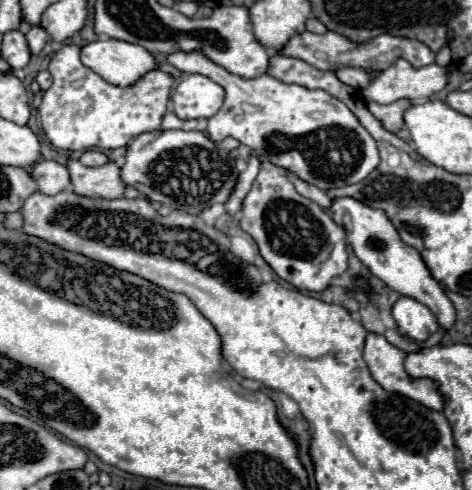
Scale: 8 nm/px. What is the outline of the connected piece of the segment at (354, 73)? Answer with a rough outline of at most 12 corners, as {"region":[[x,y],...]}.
{"region":[[356,68],[336,72],[344,84],[366,88],[372,80],[368,72]]}

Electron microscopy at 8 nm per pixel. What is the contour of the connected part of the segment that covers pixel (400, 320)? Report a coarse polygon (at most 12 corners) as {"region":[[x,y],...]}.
{"region":[[408,296],[396,300],[398,332],[424,342],[438,330],[436,316]]}

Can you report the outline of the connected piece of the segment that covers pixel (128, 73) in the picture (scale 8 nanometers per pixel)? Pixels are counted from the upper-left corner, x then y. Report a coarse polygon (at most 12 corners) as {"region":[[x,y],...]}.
{"region":[[100,38],[82,62],[114,86],[158,68],[142,46]]}

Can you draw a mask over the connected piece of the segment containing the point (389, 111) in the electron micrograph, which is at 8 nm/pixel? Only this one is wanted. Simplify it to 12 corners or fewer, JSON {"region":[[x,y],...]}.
{"region":[[408,100],[388,106],[368,106],[386,130],[398,132]]}

